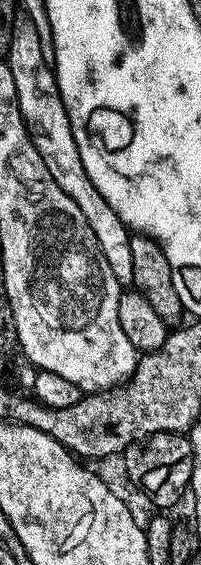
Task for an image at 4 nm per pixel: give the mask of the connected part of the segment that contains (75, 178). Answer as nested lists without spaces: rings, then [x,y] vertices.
[[[46,85],[25,95],[19,95],[18,108],[22,119],[26,122],[30,138],[36,145],[40,145],[40,153],[48,165],[48,173],[52,173],[52,182],[70,192],[72,201],[80,205],[80,213],[84,213],[84,221],[88,221],[92,233],[96,233],[96,241],[104,253],[104,261],[108,261],[108,269],[112,269],[112,277],[116,277],[119,287],[133,288],[136,268],[134,268],[134,251],[130,248],[131,232],[122,224],[112,205],[108,205],[108,201],[100,197],[98,191],[87,189],[90,187],[90,179],[84,173],[78,146],[72,137],[72,125],[68,121],[60,89],[57,85]]]

